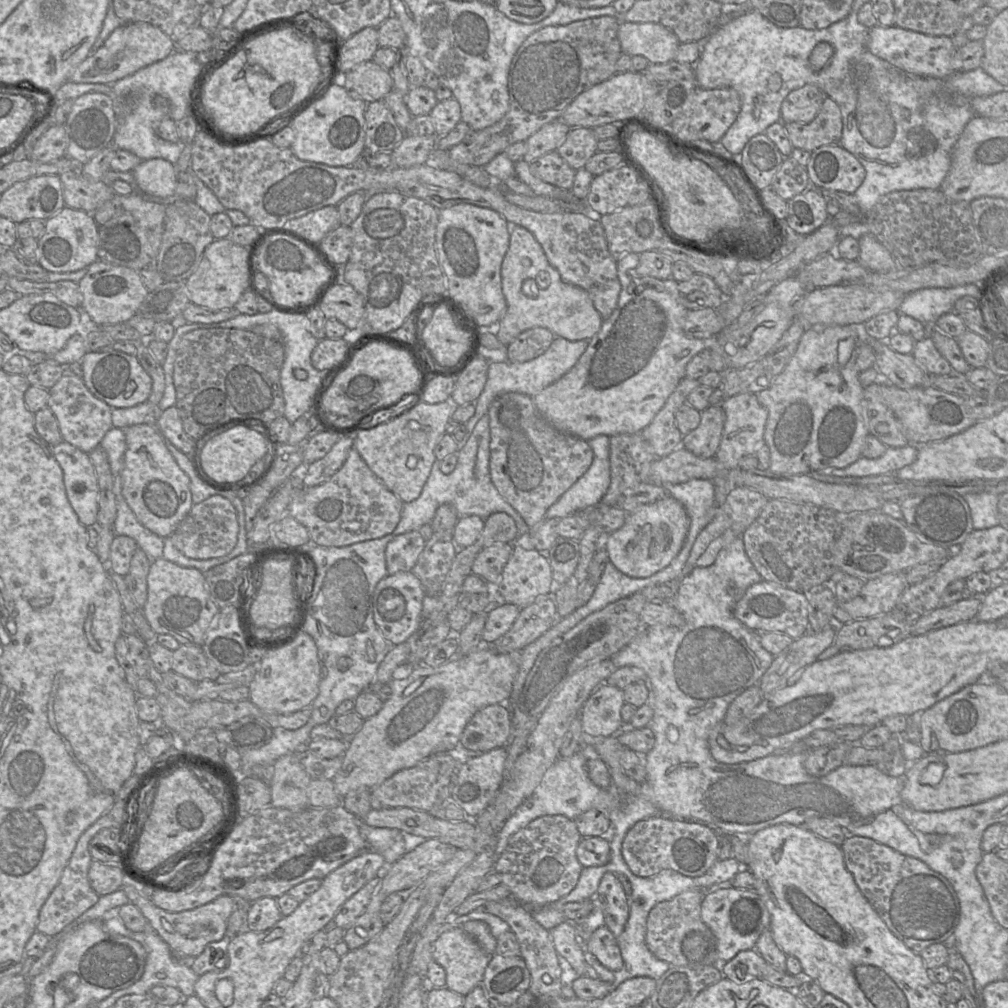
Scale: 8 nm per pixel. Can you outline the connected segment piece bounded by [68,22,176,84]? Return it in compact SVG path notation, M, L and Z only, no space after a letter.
M146 22L122 23L109 34L94 55L89 55L75 68L68 80L76 83L113 84L166 58L175 50L176 44L159 27Z

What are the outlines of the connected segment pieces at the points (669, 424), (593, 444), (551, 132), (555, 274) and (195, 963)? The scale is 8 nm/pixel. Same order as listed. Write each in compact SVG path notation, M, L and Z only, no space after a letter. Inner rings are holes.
M683 378L669 396L662 409L656 414L652 422L640 432L643 438L652 447L656 458L666 457L681 447L683 435L676 426L675 413L677 409L686 402L688 395L699 386L700 383L697 379Z
M598 435L587 441L593 452L589 469L553 504L545 518L565 518L585 508L598 505L611 481L610 437Z
M555 120L542 126L526 140L527 151L523 160L531 163L541 156L557 150L565 140L570 129L561 120Z
M509 223L509 248L501 265L502 291L506 300L507 308L501 318L500 329L497 333L498 340L505 346L509 345L520 333L534 327L544 327L555 336L563 337L570 341L590 340L601 329L603 319L594 307L589 293L562 280L559 272L548 261L544 250L535 236L526 228ZM528 258L531 261L529 267L522 264L522 260ZM540 272L546 272L550 276L550 285L545 289L539 289L536 297L530 297L523 293L522 284L527 279L535 279Z
M224 936L220 941L210 942L196 957L179 957L189 964L197 975L209 971L221 971L228 965L228 945L231 938Z

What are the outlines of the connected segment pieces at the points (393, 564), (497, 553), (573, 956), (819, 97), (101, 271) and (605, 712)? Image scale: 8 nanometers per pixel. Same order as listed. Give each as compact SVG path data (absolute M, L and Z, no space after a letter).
M418 530L396 536L387 544L385 550L387 573L393 575L411 571L425 544Z
M496 543L482 549L474 559L471 573L495 587L500 581L503 568L511 556L512 549L512 543Z
M566 920L550 930L550 935L558 955L565 959L580 977L589 976L591 967L584 958L582 948L577 944L574 923Z
M806 84L792 90L781 105L781 122L783 124L811 122L821 110L825 93L813 84Z
M96 260L86 268L86 273L78 282L81 304L90 319L97 325L116 324L129 320L148 293L140 275L133 269Z
M602 683L584 703L579 718L584 736L609 737L623 731L623 691Z

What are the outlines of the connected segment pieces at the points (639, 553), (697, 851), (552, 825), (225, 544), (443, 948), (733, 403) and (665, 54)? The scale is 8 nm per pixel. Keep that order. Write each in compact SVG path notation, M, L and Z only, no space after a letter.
M668 495L628 512L624 525L604 537L601 545L606 549L609 561L621 573L631 578L647 578L667 567L679 553L689 526L690 520L684 506Z
M654 816L638 821L627 832L621 853L631 872L639 877L651 877L664 869L672 869L688 877L698 877L718 860L717 845L718 834L704 824Z
M562 815L536 818L512 835L504 852L498 857L494 871L507 886L512 898L527 908L540 908L568 895L577 885L583 866L576 857L577 846L582 839L573 820Z
M216 494L193 504L170 537L173 545L186 557L205 560L228 555L237 544L238 532L239 525L234 506L227 498Z
M461 926L450 927L436 939L432 945L432 958L445 970L445 987L461 996L481 985L491 960Z
M754 393L737 394L724 400L720 405L725 411L726 419L715 459L727 470L733 470L738 468L743 457L755 455L758 448L765 444L764 431L768 411L759 403Z
M621 21L618 39L622 53L643 56L651 64L663 64L674 60L680 42L668 28L657 23Z

